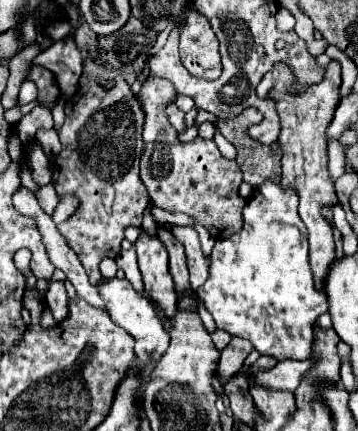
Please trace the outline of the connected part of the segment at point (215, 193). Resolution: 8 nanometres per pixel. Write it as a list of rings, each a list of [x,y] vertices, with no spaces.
[[[145,77],[139,99],[145,111],[143,127],[143,153],[141,153],[141,181],[145,183],[155,207],[171,213],[187,213],[199,221],[215,241],[227,239],[241,231],[243,217],[241,211],[247,203],[239,195],[239,185],[243,181],[241,167],[235,159],[221,155],[214,141],[197,137],[193,141],[179,141],[179,133],[173,129],[165,109],[169,101],[177,101],[177,89],[171,81],[163,77]]]

